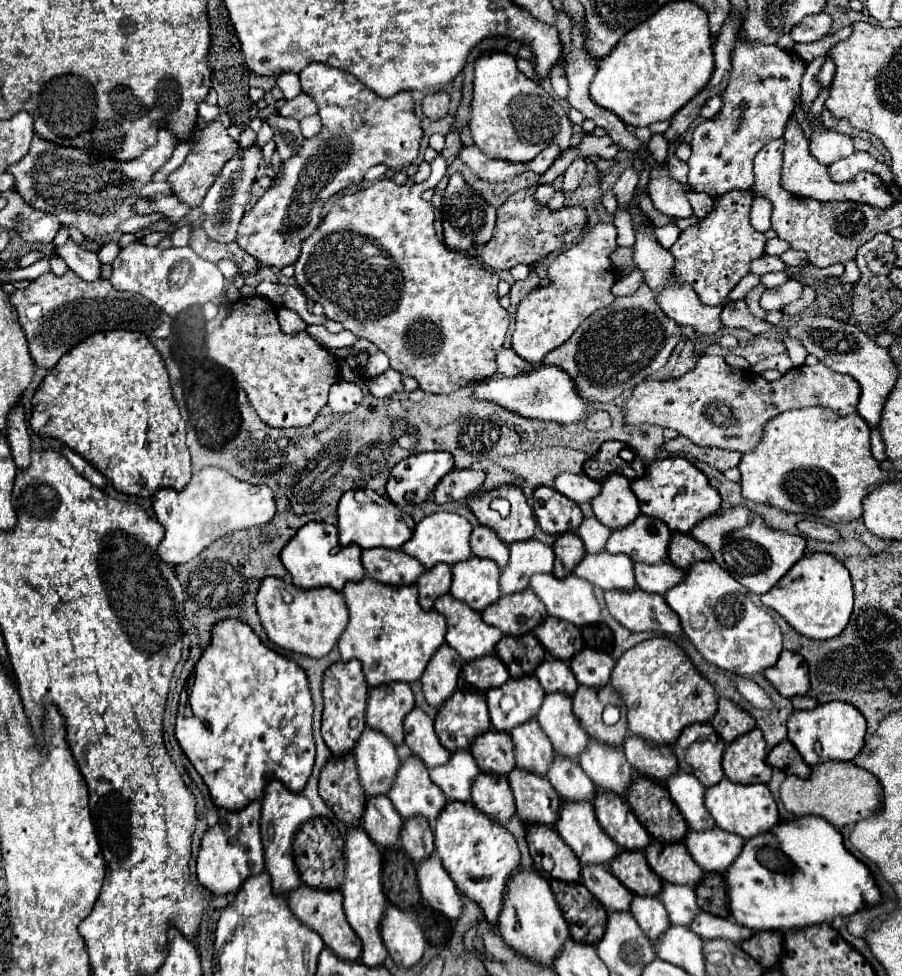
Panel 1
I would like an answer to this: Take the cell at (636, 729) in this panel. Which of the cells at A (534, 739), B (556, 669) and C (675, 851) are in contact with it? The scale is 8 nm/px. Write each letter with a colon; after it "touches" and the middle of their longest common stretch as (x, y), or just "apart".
A: apart
B: apart
C: apart

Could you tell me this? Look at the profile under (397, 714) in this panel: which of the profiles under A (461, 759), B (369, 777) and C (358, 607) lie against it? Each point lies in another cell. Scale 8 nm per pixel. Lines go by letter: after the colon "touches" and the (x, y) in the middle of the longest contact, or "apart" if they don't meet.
A: apart
B: touches (383, 734)
C: touches (389, 683)

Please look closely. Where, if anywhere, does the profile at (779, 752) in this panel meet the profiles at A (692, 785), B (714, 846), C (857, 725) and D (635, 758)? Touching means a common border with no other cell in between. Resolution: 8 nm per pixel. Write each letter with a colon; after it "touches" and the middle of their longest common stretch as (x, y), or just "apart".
A: apart
B: apart
C: touches (799, 753)
D: apart

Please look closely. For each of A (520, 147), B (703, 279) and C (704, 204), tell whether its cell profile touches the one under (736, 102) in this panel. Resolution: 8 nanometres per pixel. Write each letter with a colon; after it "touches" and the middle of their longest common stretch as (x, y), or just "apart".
A: apart
B: touches (732, 190)
C: touches (702, 192)

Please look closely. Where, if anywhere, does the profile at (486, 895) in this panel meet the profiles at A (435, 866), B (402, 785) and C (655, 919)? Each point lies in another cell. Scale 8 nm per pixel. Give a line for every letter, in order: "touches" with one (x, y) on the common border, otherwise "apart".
A: touches (448, 874)
B: touches (439, 815)
C: apart

